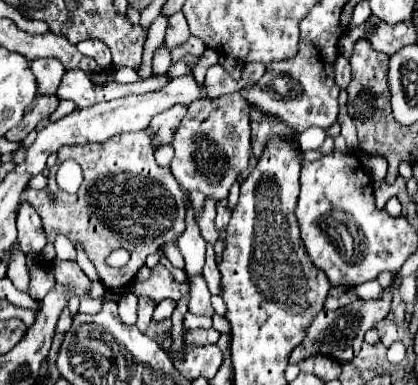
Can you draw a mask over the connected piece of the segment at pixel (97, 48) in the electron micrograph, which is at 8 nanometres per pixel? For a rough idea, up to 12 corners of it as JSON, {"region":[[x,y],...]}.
{"region":[[83,40],[77,50],[99,66],[111,64],[109,48],[99,40]]}

